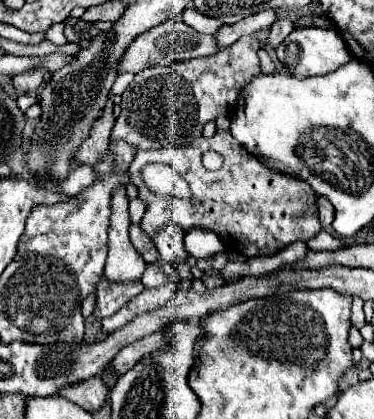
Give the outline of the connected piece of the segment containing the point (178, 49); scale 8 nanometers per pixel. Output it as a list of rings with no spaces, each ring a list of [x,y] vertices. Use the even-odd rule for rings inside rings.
[[[170,18],[168,22],[162,22],[160,26],[154,26],[152,30],[148,30],[148,34],[142,34],[140,38],[136,38],[136,42],[132,42],[132,46],[128,46],[128,54],[124,54],[124,62],[120,64],[120,72],[134,72],[136,74],[136,72],[150,68],[150,66],[168,66],[172,62],[192,60],[198,56],[214,56],[218,50],[220,50],[218,42],[212,34],[196,32],[194,28],[184,24],[182,20]]]

